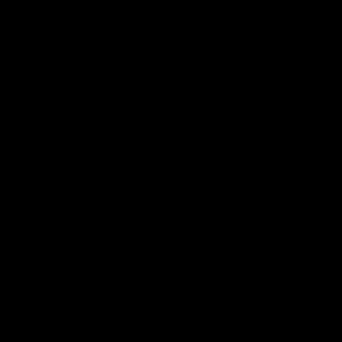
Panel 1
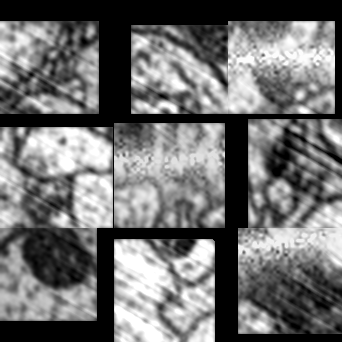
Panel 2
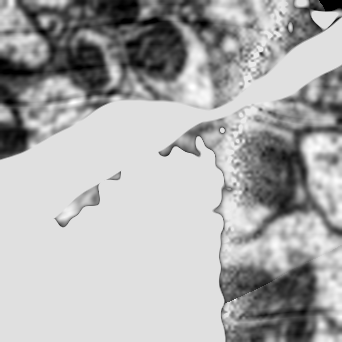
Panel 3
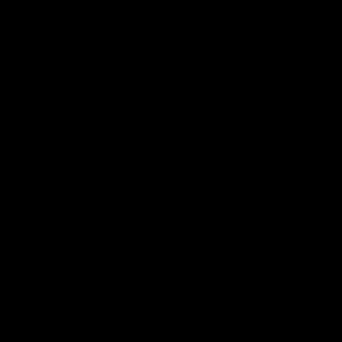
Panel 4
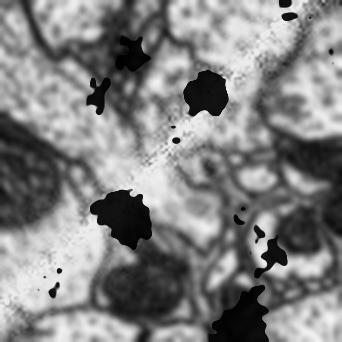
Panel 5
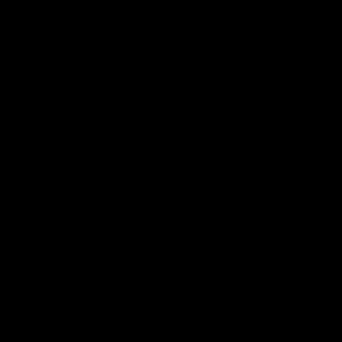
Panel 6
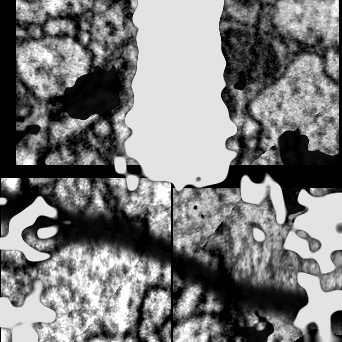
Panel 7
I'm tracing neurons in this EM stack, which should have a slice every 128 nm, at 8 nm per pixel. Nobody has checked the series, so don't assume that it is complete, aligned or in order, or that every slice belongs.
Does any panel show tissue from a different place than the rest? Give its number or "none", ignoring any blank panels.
none

